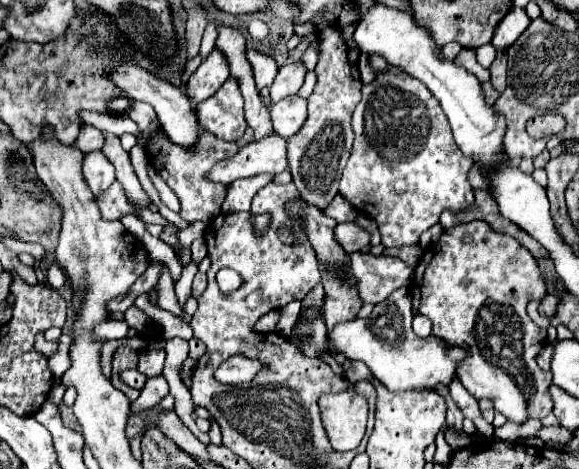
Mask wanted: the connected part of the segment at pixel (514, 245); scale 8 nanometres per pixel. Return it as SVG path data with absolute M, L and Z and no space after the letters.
M486 221L458 223L446 229L438 243L424 251L410 285L412 311L432 321L432 335L448 341L448 345L468 349L468 357L464 357L464 361L460 361L460 369L456 369L466 391L478 401L490 399L498 413L516 423L528 417L542 419L552 411L552 399L546 397L546 379L552 379L552 373L542 371L536 365L536 355L544 347L546 331L540 329L526 313L528 301L540 299L544 293L544 279L540 277L532 253L514 237L494 231Z

